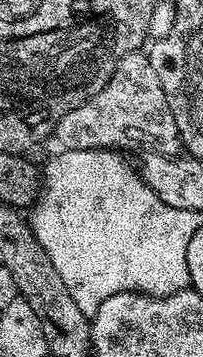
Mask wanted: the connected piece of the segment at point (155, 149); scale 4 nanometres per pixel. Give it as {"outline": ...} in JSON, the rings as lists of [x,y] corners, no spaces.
{"outline":[[[141,50],[123,56],[103,89],[59,120],[56,138],[61,150],[141,150],[145,154],[176,157],[183,148],[178,125],[166,108],[166,97],[155,68]]]}

